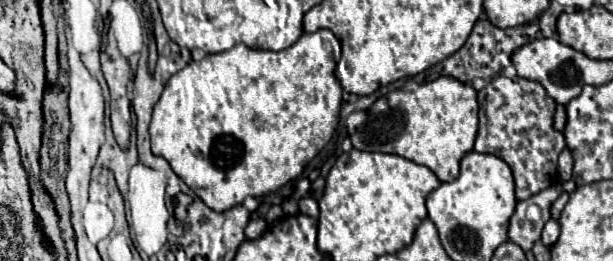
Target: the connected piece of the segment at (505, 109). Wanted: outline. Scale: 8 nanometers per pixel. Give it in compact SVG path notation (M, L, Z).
M497 76L497 86L483 100L483 122L475 140L475 152L505 160L515 178L517 200L527 200L557 182L557 156L565 148L565 136L553 128L555 100L539 82L519 76Z

